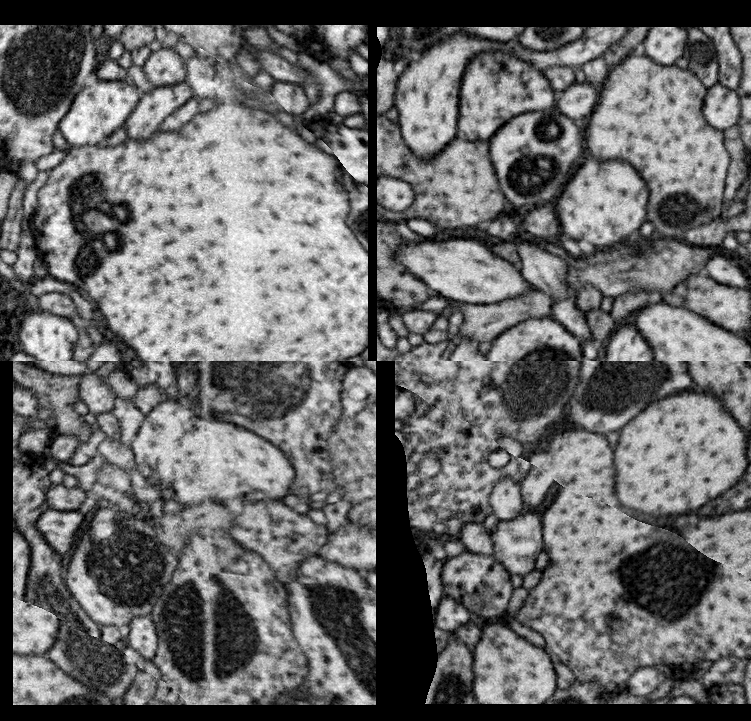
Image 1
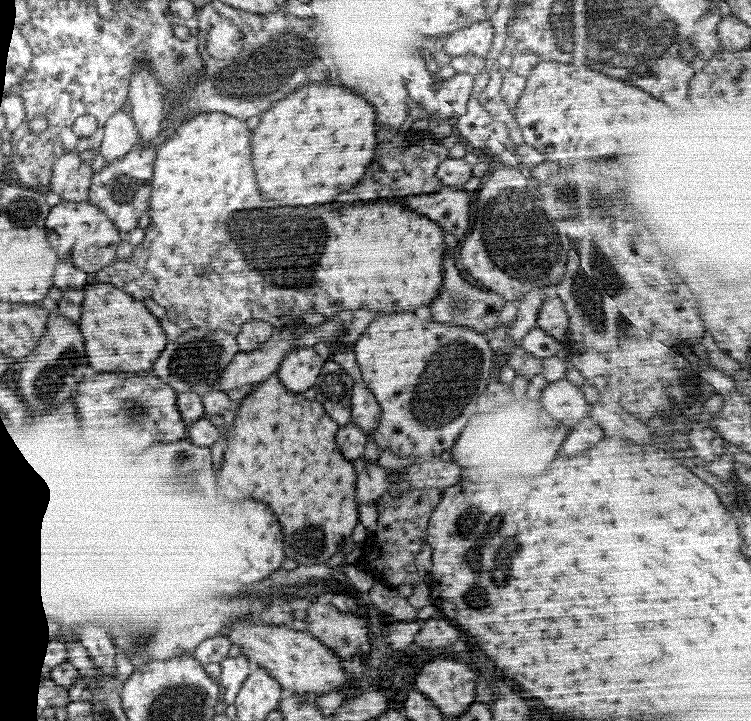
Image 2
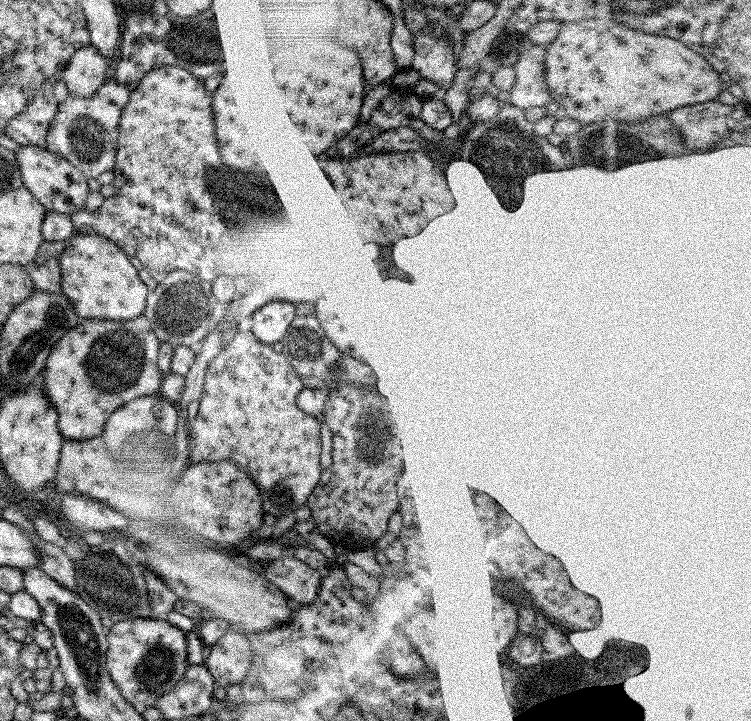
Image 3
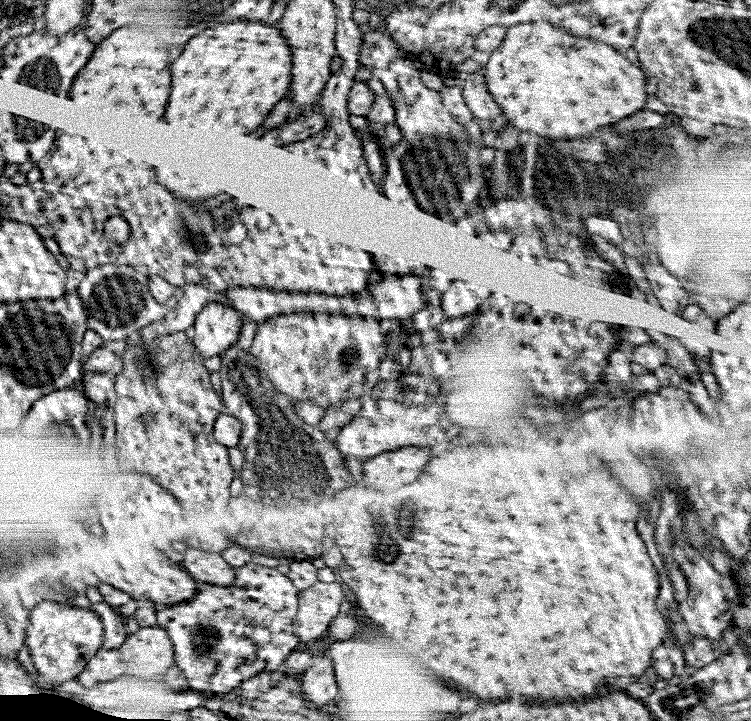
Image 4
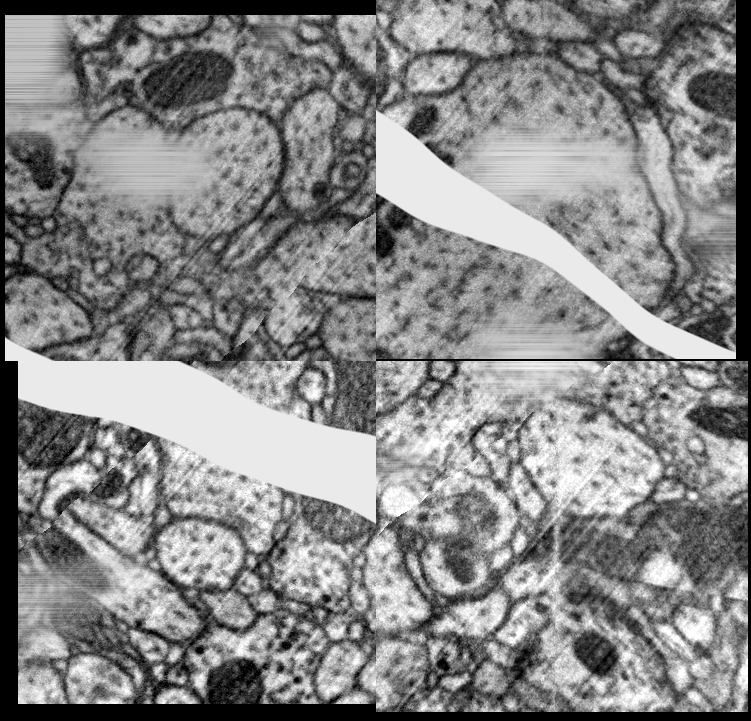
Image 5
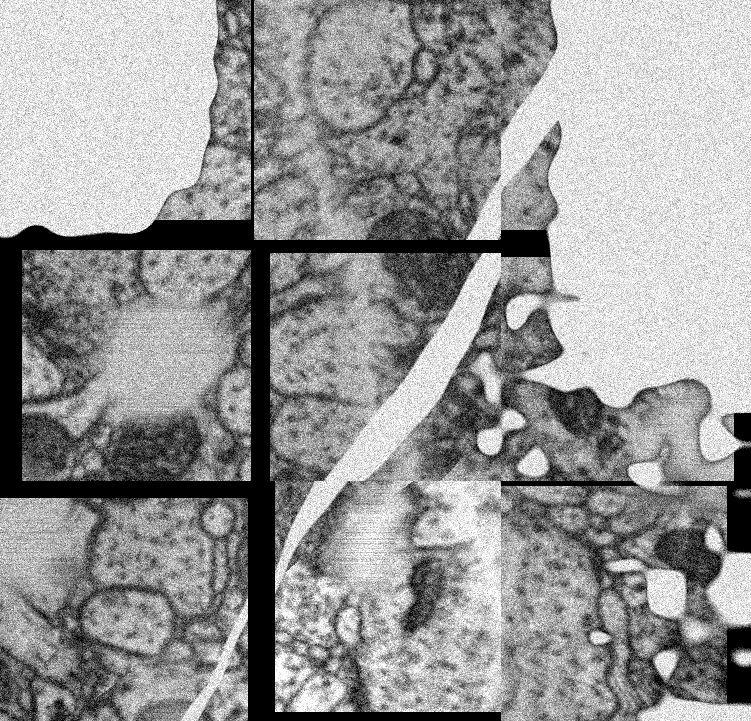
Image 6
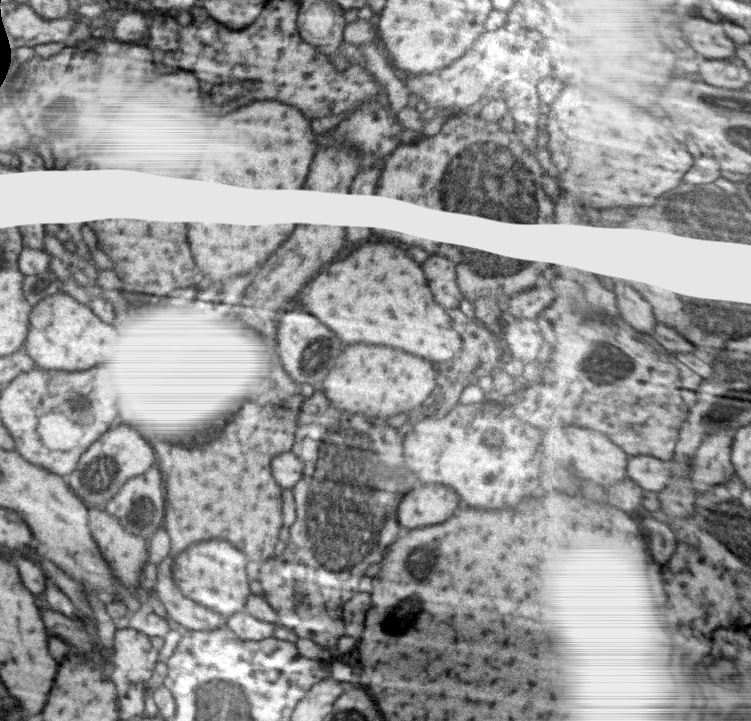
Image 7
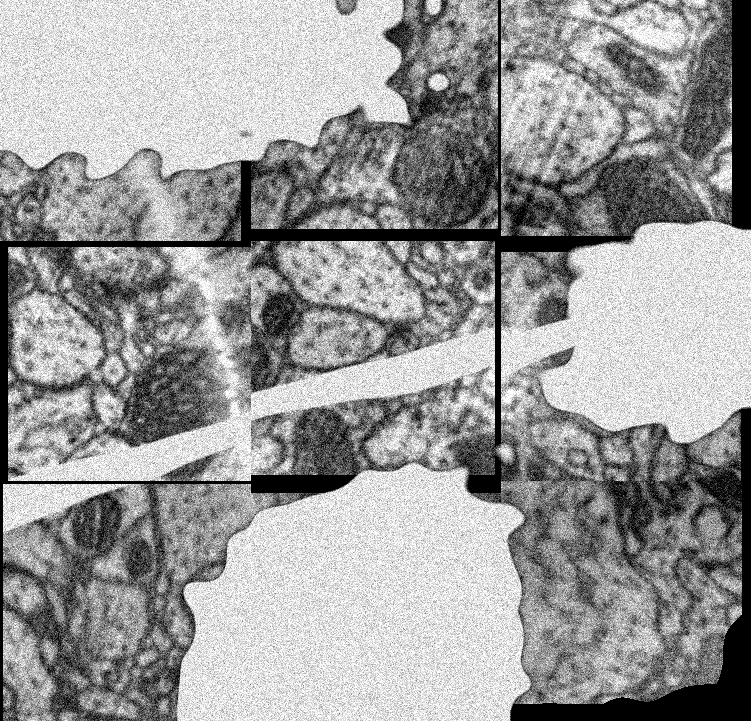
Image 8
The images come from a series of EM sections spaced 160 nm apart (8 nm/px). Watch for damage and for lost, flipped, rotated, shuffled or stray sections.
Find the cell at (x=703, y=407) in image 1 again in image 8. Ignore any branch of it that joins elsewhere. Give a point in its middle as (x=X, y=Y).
(x=189, y=192)

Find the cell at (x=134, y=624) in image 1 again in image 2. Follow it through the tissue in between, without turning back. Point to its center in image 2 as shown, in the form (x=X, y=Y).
(x=552, y=319)

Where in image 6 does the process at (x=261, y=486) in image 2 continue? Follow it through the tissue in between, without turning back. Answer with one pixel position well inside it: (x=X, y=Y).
(x=173, y=463)

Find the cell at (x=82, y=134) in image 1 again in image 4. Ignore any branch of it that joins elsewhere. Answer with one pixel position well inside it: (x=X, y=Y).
(x=402, y=413)

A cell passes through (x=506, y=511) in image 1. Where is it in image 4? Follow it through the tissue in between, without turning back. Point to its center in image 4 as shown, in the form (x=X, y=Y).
(x=64, y=10)

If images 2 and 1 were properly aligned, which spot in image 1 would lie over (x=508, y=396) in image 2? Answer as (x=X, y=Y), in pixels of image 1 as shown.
(x=120, y=66)

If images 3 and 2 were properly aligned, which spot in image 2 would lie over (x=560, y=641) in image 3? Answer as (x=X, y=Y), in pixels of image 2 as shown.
(x=526, y=720)

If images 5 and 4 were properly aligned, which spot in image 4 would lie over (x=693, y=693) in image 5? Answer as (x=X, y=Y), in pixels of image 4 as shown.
(x=654, y=344)

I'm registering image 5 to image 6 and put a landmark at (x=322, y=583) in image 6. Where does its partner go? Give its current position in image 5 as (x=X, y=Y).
(x=332, y=554)

